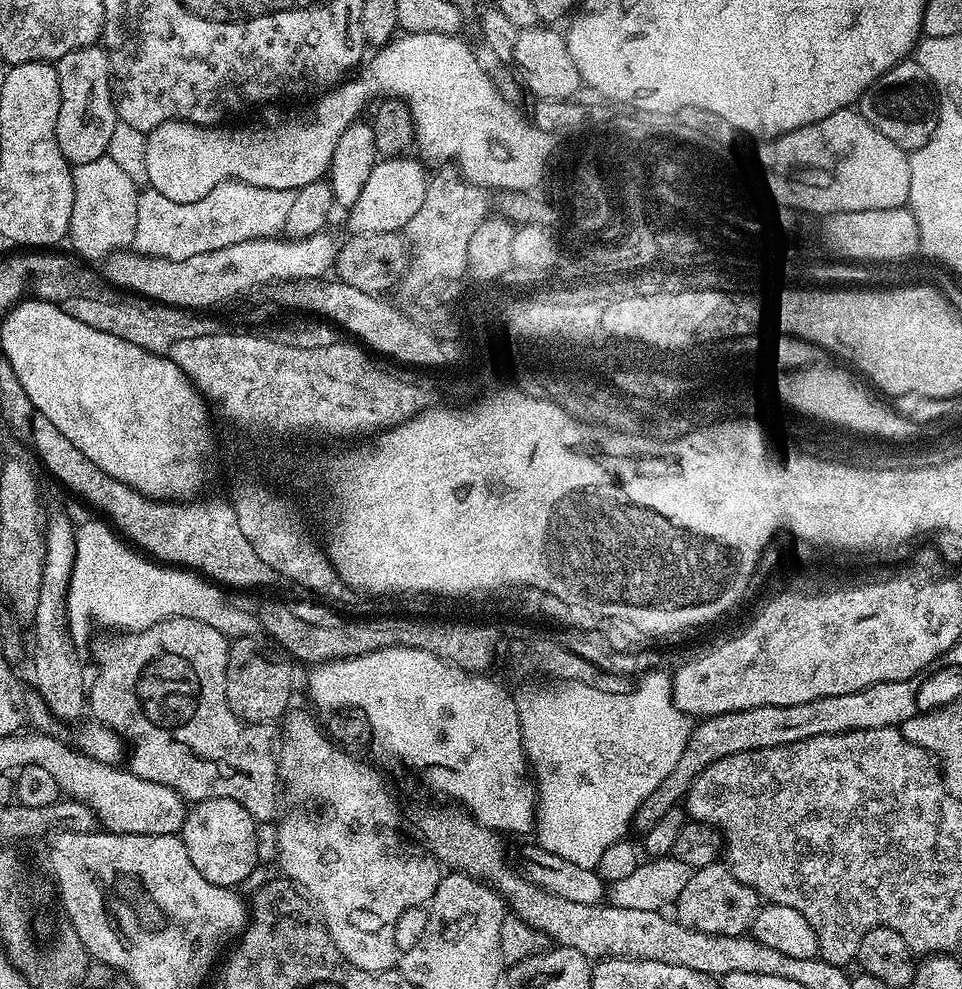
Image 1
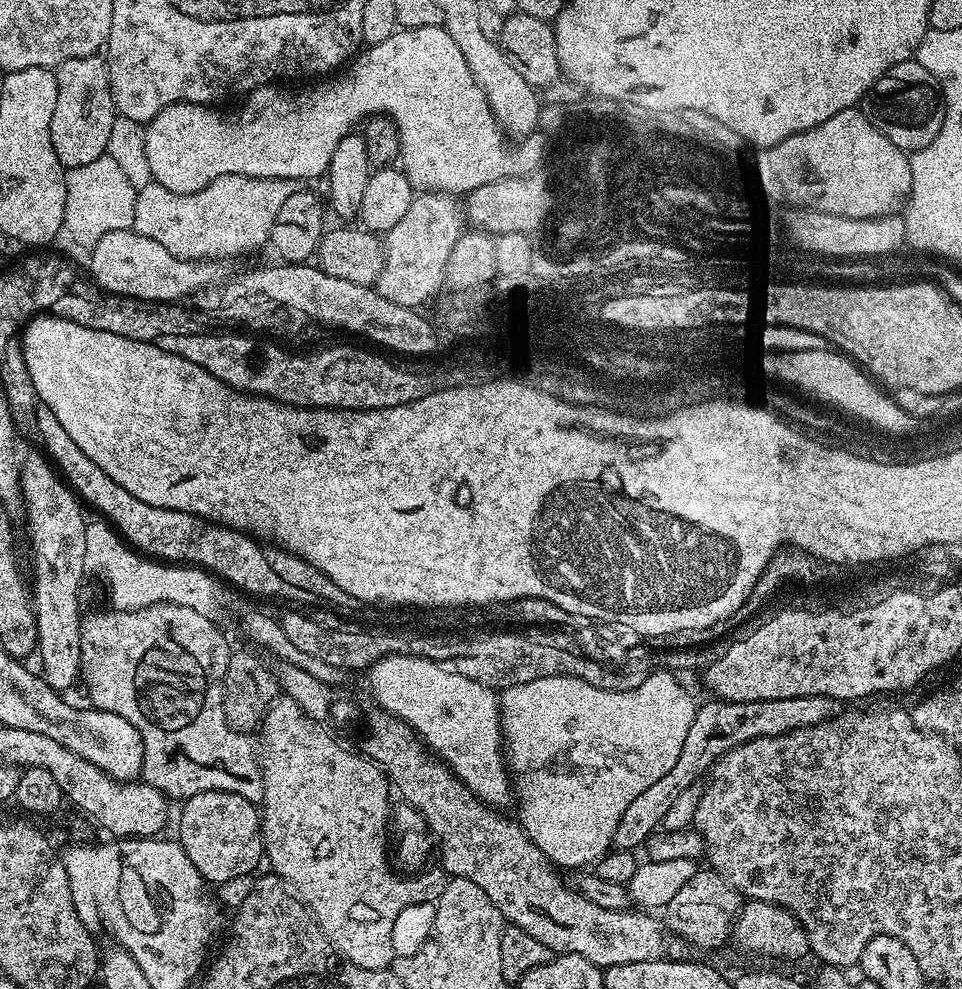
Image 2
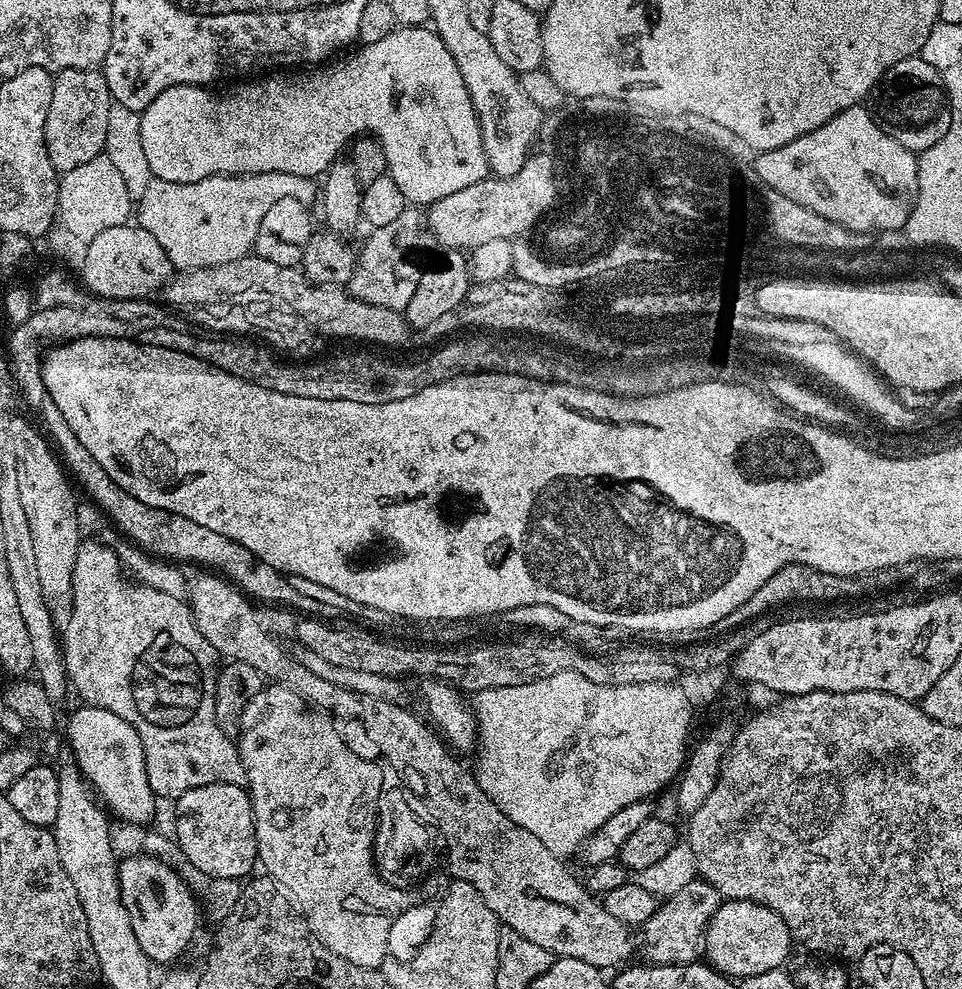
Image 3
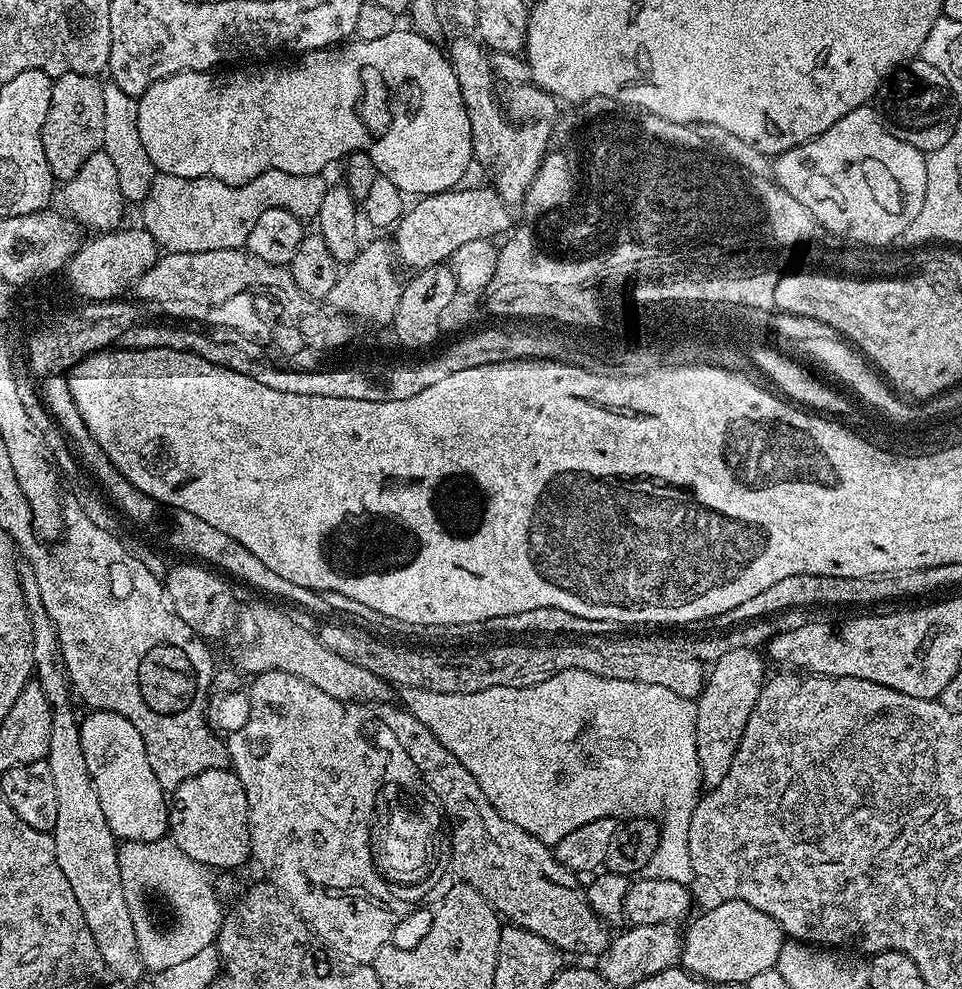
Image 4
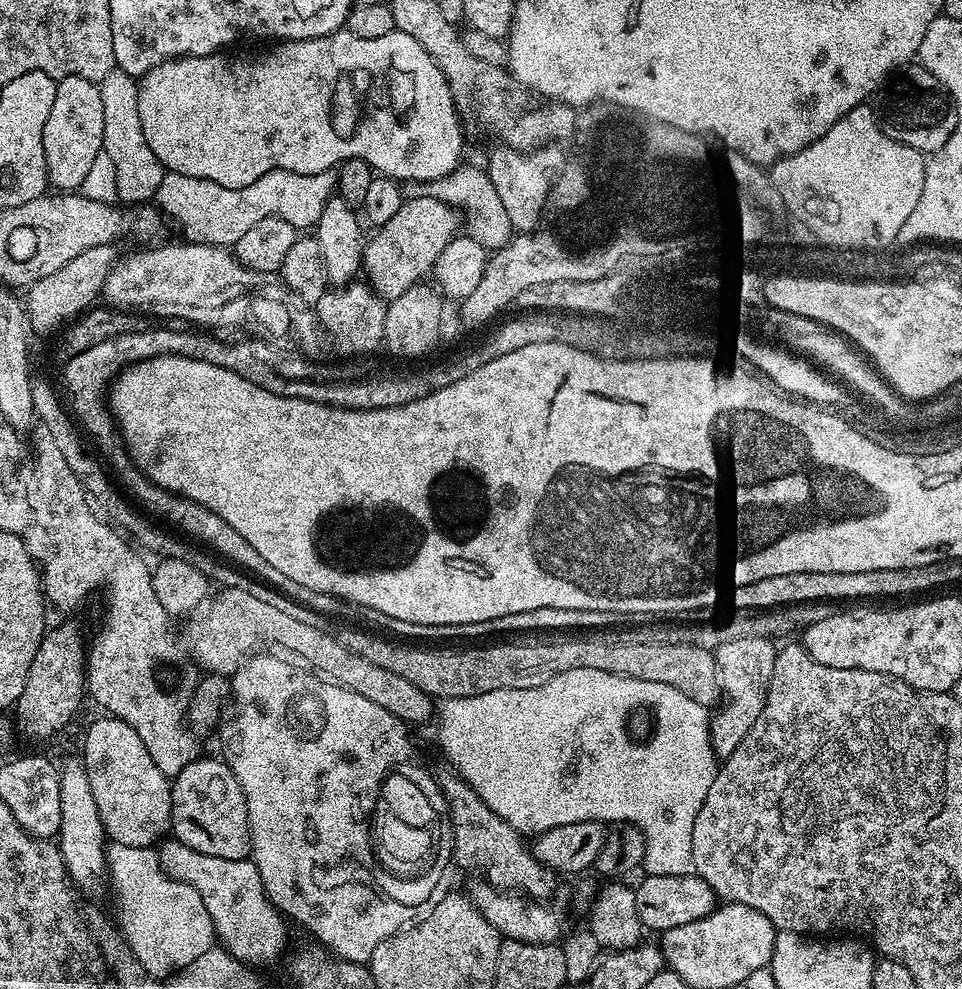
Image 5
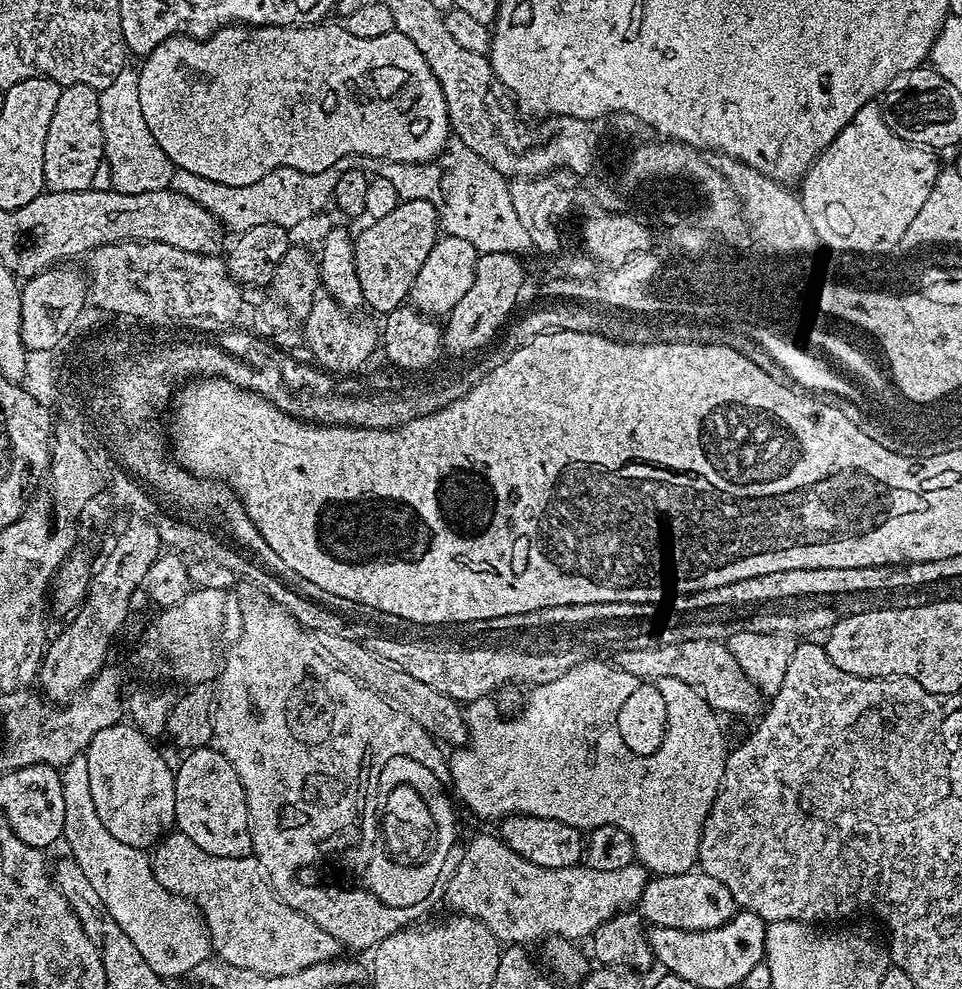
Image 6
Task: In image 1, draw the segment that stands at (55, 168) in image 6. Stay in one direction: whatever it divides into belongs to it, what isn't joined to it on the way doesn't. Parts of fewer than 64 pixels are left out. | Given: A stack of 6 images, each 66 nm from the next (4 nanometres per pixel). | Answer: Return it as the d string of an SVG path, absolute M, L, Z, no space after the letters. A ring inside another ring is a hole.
M91 44L78 50L70 50L62 59L55 61L58 74L60 105L58 106L58 150L75 166L93 162L107 153L114 126L118 123L118 104L112 101L114 80L108 67L108 54L103 47Z

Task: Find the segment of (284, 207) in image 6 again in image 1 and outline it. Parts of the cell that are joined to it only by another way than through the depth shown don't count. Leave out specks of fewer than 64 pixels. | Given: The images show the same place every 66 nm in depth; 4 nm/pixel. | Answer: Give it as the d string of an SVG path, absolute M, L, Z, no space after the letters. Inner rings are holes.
M227 180L206 198L198 202L170 202L162 198L158 190L148 186L137 198L137 229L132 244L142 256L157 256L163 260L185 260L194 254L206 254L210 250L222 250L222 246L234 246L234 242L266 240L275 232L270 209L278 204L287 206L294 202L296 192L290 190L266 190L262 186L250 186L241 180Z

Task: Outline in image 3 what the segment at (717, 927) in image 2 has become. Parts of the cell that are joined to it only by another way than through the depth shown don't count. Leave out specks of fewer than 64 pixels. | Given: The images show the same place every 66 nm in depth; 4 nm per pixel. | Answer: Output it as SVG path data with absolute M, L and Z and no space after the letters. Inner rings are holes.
M703 878L686 882L678 894L667 897L657 907L656 913L642 926L638 940L644 943L643 959L650 964L694 964L701 959L704 951L704 931L710 918L720 909L722 897L714 886Z

